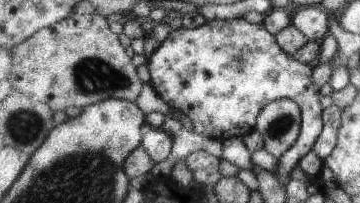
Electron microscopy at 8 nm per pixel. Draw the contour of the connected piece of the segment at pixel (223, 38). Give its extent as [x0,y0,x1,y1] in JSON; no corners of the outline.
[149,18,324,184]

